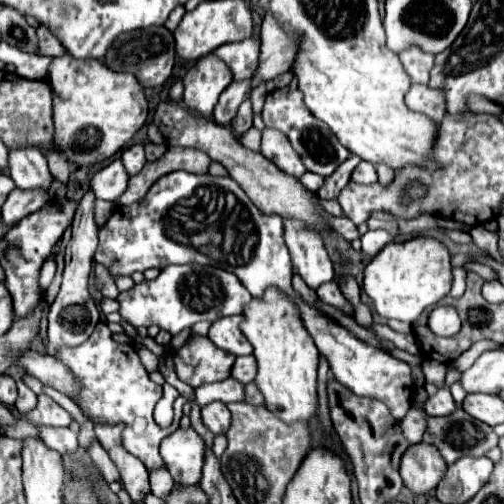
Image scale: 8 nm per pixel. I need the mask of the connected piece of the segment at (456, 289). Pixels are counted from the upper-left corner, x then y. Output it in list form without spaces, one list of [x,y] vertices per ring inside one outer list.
[[[455,267],[453,269],[453,287],[451,287],[451,297],[461,297],[461,293],[465,291],[465,267]]]

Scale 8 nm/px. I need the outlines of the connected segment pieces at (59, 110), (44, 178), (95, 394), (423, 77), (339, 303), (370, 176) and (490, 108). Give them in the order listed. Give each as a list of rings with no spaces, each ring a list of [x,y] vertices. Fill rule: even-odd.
[[[55,57],[49,65],[49,85],[53,89],[53,141],[65,159],[77,167],[113,157],[147,119],[147,99],[137,79],[105,69],[99,59]]]
[[[21,147],[9,151],[9,175],[19,189],[49,189],[51,185],[47,159],[35,147]]]
[[[97,323],[95,331],[91,333],[91,337],[85,343],[81,343],[79,347],[61,349],[57,357],[83,383],[83,389],[75,397],[77,405],[79,407],[83,405],[83,409],[97,421],[121,423],[123,425],[123,445],[125,445],[125,449],[129,453],[133,453],[135,457],[139,457],[149,471],[165,467],[165,463],[159,455],[159,443],[161,443],[163,437],[167,437],[169,433],[173,433],[179,427],[181,407],[183,407],[183,403],[187,403],[187,399],[177,397],[177,401],[173,403],[173,409],[175,409],[173,423],[169,427],[159,427],[153,419],[153,409],[163,395],[161,385],[153,383],[149,379],[149,375],[147,375],[145,367],[141,365],[139,355],[137,355],[133,345],[115,343],[111,339],[111,331],[107,329],[105,323]],[[121,389],[123,389],[123,397],[121,397]]]
[[[411,45],[399,53],[399,59],[413,83],[427,83],[429,81],[429,71],[433,69],[433,59],[435,59],[433,53],[427,53],[427,51]]]
[[[329,281],[329,283],[325,283],[325,285],[321,285],[319,289],[317,289],[317,295],[319,295],[319,299],[323,301],[323,303],[327,303],[327,305],[331,305],[331,307],[337,307],[339,311],[343,311],[347,317],[353,317],[353,305],[343,297],[343,293],[339,291],[339,287],[337,287],[337,283],[335,281]]]
[[[361,161],[357,165],[357,169],[353,171],[353,181],[355,183],[361,183],[361,185],[371,185],[377,181],[377,171],[375,171],[375,165],[367,163],[367,161]]]
[[[471,95],[471,97],[467,99],[467,105],[469,105],[469,109],[471,109],[471,111],[475,111],[477,113],[489,113],[499,116],[503,111],[503,108],[499,104],[479,95],[477,95],[477,97],[475,97],[475,95]]]

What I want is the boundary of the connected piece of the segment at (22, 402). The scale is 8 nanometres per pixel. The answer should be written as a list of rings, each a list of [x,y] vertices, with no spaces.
[[[17,381],[17,387],[19,387],[19,397],[15,401],[15,407],[19,409],[21,415],[27,415],[29,411],[35,409],[37,405],[37,395],[23,383],[23,381]]]

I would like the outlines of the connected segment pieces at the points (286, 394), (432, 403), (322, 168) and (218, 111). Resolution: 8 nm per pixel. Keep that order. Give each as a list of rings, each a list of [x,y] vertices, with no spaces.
[[[269,287],[261,299],[251,299],[243,307],[241,331],[253,345],[257,359],[257,385],[265,395],[265,407],[277,413],[281,421],[309,421],[317,411],[317,363],[319,351],[307,333],[295,301],[281,289]]]
[[[445,387],[445,389],[439,389],[433,397],[429,397],[423,407],[425,407],[425,413],[427,413],[427,415],[431,415],[431,417],[441,417],[441,415],[453,413],[453,411],[457,409],[457,403],[453,401],[449,389]]]
[[[293,77],[293,81],[287,87],[275,89],[275,91],[267,93],[265,107],[263,107],[263,121],[265,121],[267,127],[281,129],[287,135],[287,139],[293,145],[293,149],[299,153],[305,169],[311,171],[311,173],[327,177],[351,155],[339,143],[339,139],[335,137],[335,133],[307,109],[307,105],[303,103],[303,93],[297,87],[297,77]]]
[[[243,79],[243,81],[233,81],[219,97],[215,109],[213,109],[213,119],[219,121],[221,125],[229,125],[233,117],[237,115],[239,105],[249,97],[253,79]]]

